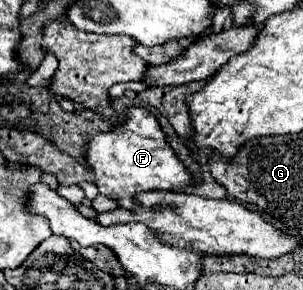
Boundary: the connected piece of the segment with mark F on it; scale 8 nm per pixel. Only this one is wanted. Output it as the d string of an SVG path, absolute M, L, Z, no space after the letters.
M129 106L125 122L115 124L109 132L95 134L85 144L85 166L93 170L99 194L117 202L119 208L137 208L133 196L143 190L173 190L187 188L191 176L179 162L175 152L165 140L165 132L149 110L141 106Z

